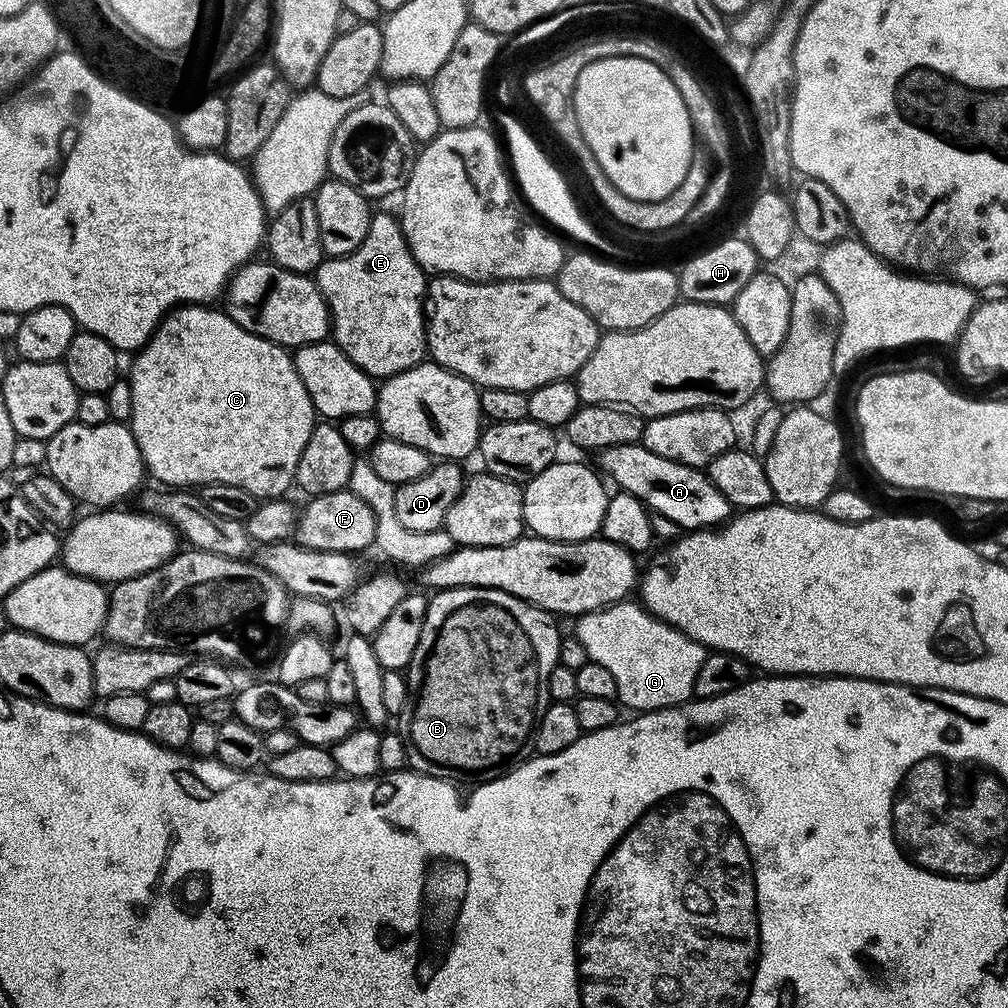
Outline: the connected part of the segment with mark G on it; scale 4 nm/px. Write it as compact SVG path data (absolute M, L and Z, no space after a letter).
M628 603L609 604L607 608L599 608L597 612L587 612L584 616L575 617L574 638L582 642L590 660L610 670L614 677L616 700L625 709L636 708L632 710L637 713L656 712L660 708L675 708L677 704L688 703L694 696L694 678L698 678L698 670L702 670L702 662L708 657L709 649L703 648L678 629L662 623L639 603Z

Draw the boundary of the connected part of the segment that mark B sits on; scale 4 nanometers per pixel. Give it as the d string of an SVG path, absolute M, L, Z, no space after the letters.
M441 588L431 593L426 618L422 626L422 638L418 638L416 659L410 665L410 672L414 677L414 703L410 708L412 721L408 724L408 732L406 731L406 743L407 767L411 771L421 772L434 778L451 780L460 786L465 786L464 784L475 786L486 780L494 780L497 776L504 775L511 768L529 759L530 753L533 751L532 738L536 734L536 727L550 703L548 679L551 671L558 665L560 658L562 633L556 629L555 622L557 621L551 612L537 608L535 605L500 589Z

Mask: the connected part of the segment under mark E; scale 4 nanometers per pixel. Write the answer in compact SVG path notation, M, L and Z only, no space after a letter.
M377 211L362 246L345 256L325 259L314 279L332 314L330 332L335 344L365 374L396 376L425 359L429 277L414 258L397 217Z

